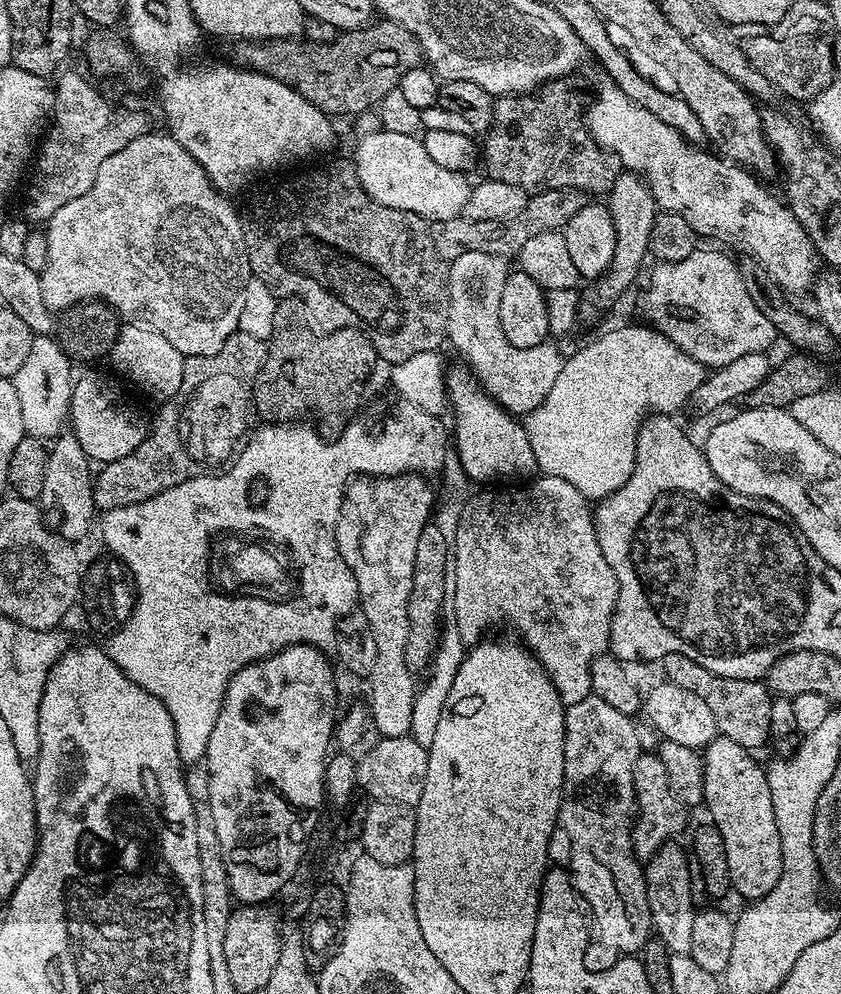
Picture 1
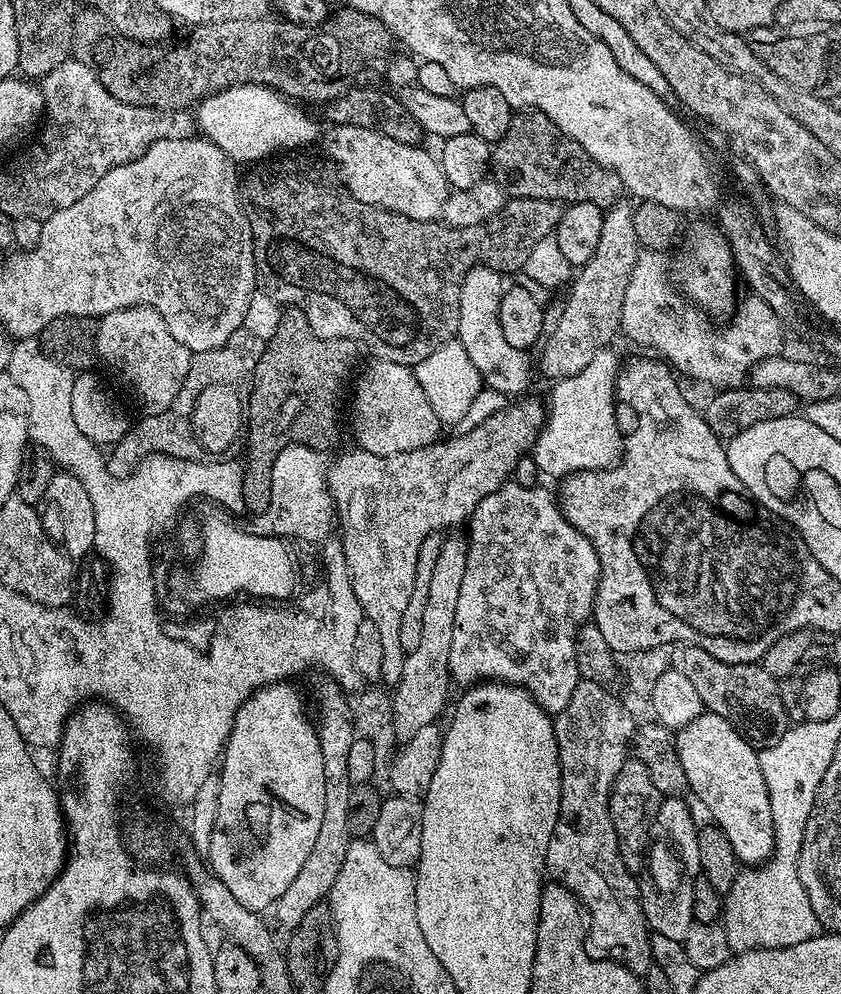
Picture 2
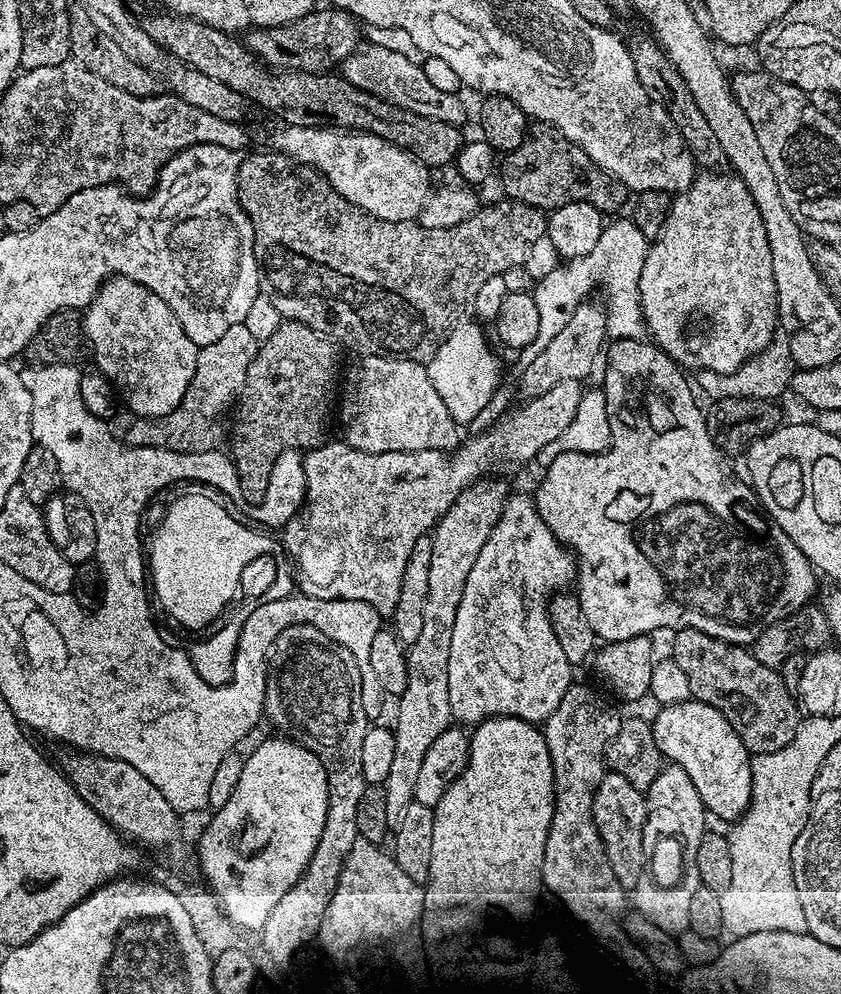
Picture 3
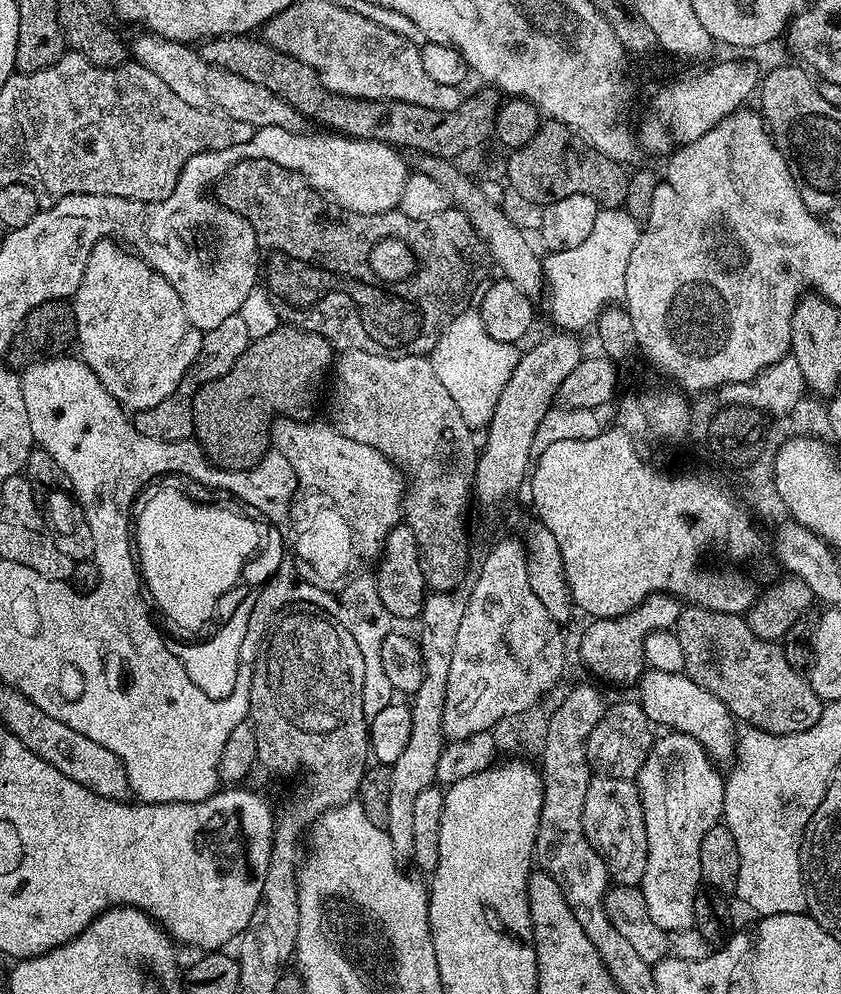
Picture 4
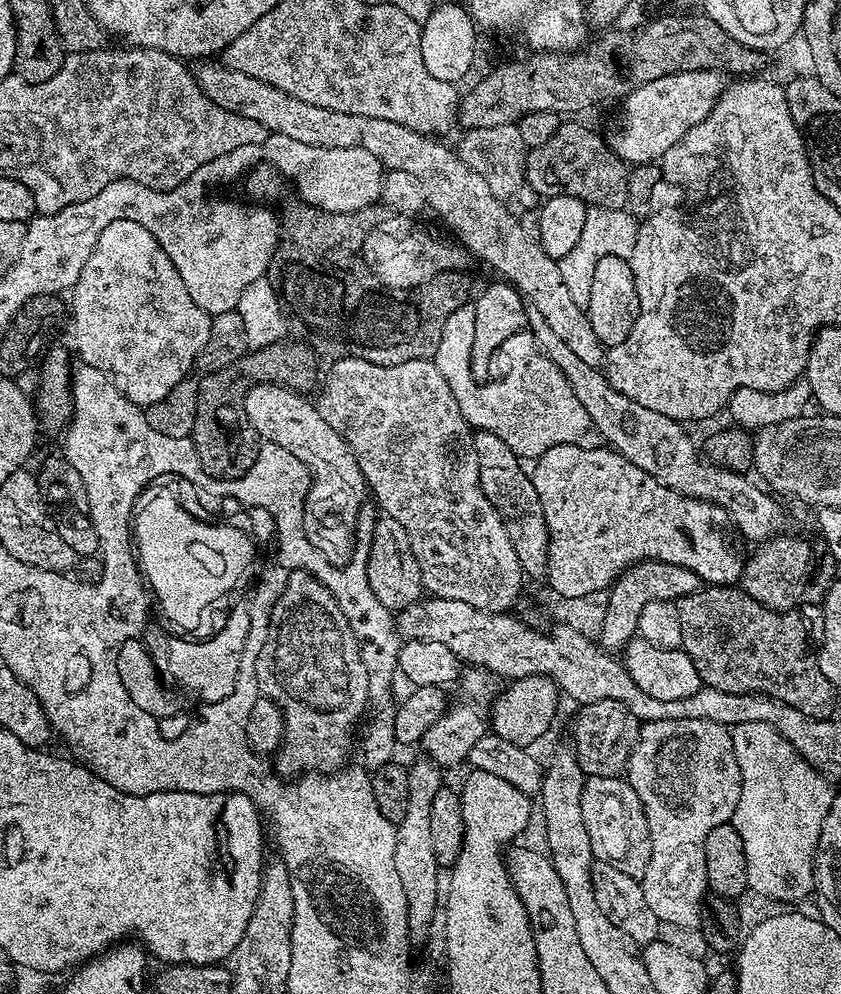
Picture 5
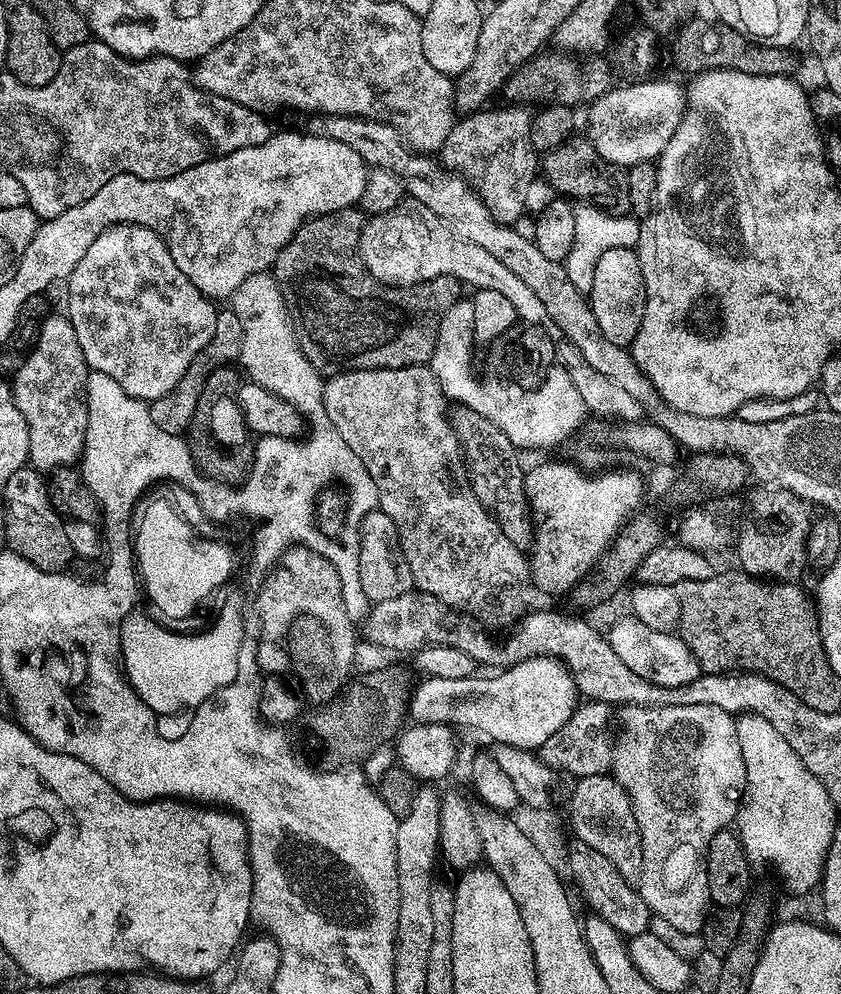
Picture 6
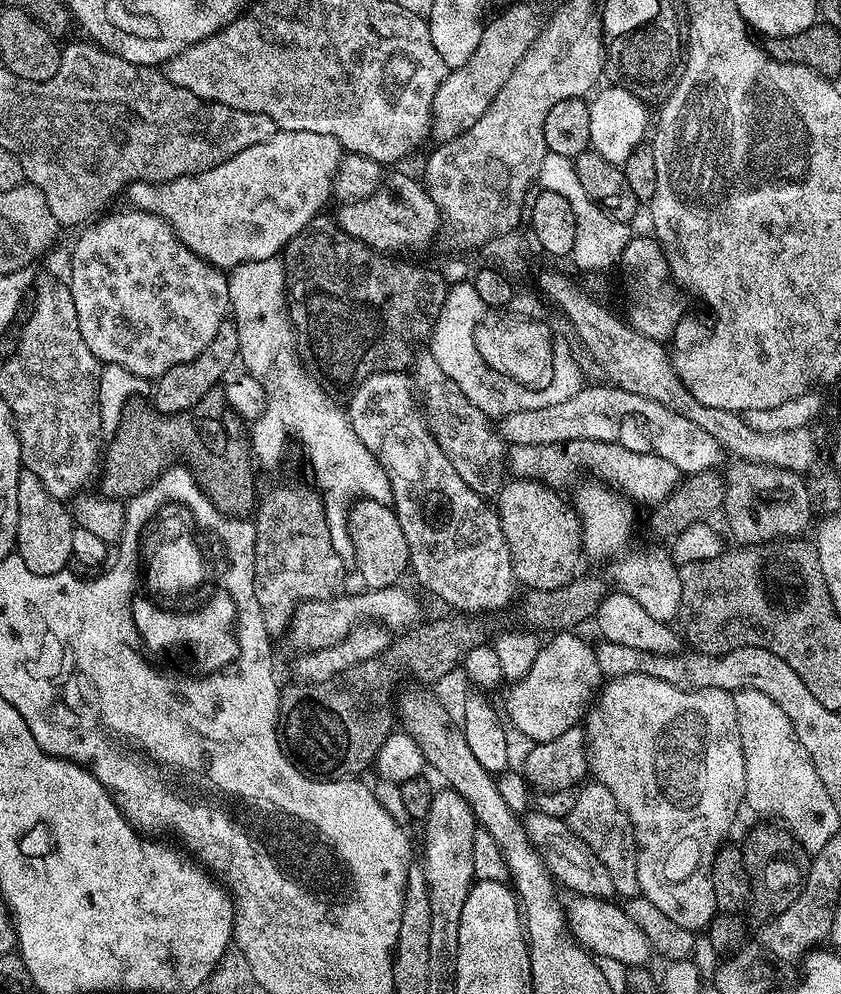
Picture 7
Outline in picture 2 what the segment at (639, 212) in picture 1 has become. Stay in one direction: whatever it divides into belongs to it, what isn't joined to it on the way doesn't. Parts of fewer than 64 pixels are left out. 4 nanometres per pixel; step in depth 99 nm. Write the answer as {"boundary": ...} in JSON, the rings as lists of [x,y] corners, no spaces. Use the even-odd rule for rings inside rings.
{"boundary":[[[630,203],[612,205],[604,213],[602,238],[598,250],[575,273],[568,292],[568,305],[556,316],[554,330],[547,333],[539,349],[538,372],[548,380],[571,378],[594,362],[594,354],[605,351],[620,332],[622,306],[626,302],[626,286],[634,274],[634,266],[641,254],[638,233],[634,230],[634,208]]]}

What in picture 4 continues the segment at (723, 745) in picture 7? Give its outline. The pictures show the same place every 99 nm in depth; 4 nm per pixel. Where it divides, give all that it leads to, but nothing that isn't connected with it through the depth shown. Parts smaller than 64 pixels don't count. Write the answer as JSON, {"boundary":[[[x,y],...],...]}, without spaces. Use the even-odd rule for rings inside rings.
{"boundary":[[[671,730],[660,735],[653,739],[638,777],[648,843],[646,874],[638,887],[646,898],[650,918],[669,933],[695,925],[694,898],[702,888],[702,838],[706,830],[721,823],[726,780],[716,773],[717,765],[697,740]]]}

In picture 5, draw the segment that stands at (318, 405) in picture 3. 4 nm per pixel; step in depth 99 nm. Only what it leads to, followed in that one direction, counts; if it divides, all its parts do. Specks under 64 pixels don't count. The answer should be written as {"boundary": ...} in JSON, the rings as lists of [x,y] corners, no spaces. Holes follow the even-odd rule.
{"boundary":[[[285,338],[279,344],[272,345],[270,350],[249,351],[242,358],[230,362],[230,366],[201,375],[198,380],[198,410],[190,439],[204,473],[216,480],[237,480],[254,466],[258,455],[258,437],[254,429],[248,427],[242,411],[244,395],[253,386],[280,384],[293,392],[308,394],[313,391],[316,374],[308,345]]]}

